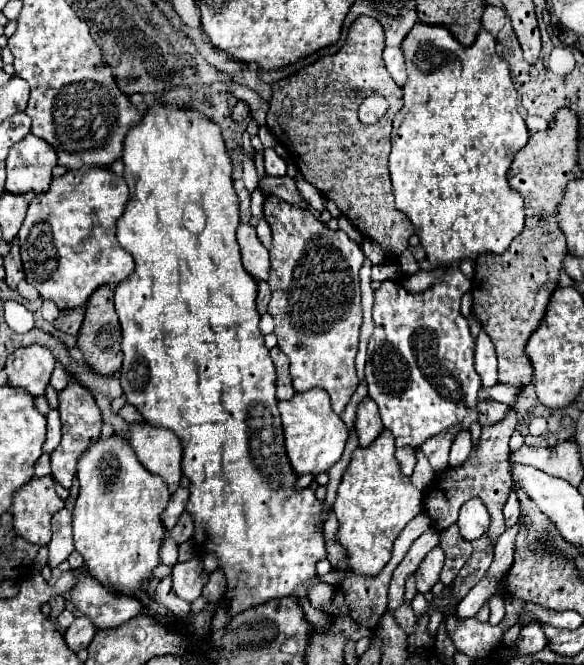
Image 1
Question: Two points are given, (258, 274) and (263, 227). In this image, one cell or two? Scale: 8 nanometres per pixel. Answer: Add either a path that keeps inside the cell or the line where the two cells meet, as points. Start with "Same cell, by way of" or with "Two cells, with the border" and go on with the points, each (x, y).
Two cells, with the border (256, 228), (259, 240), (261, 240), (263, 246), (265, 246), (265, 248), (268, 249)

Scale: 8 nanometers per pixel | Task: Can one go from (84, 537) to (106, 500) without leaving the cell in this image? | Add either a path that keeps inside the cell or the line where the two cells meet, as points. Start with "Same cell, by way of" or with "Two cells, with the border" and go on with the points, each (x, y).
Same cell, by way of (100, 520)

